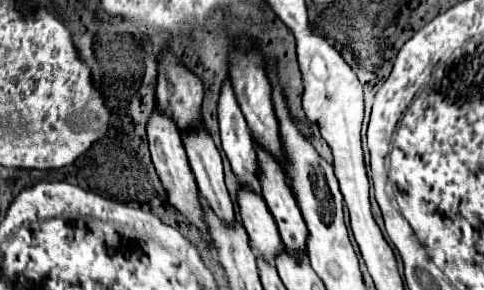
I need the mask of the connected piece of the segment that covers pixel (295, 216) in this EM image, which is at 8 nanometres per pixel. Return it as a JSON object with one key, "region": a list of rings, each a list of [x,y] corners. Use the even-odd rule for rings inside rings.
{"region":[[[257,148],[257,156],[259,156],[259,168],[261,168],[263,198],[279,226],[285,250],[291,256],[299,258],[307,254],[307,226],[303,222],[297,200],[293,198],[289,186],[285,184],[285,178],[283,178],[285,174],[279,168],[277,160],[259,148]]]}

